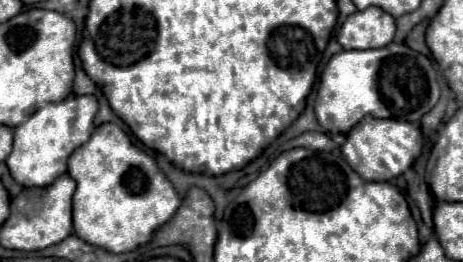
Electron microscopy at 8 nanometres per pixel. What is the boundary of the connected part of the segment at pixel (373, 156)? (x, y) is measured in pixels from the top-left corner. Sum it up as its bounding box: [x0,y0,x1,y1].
[343,117,423,181]

